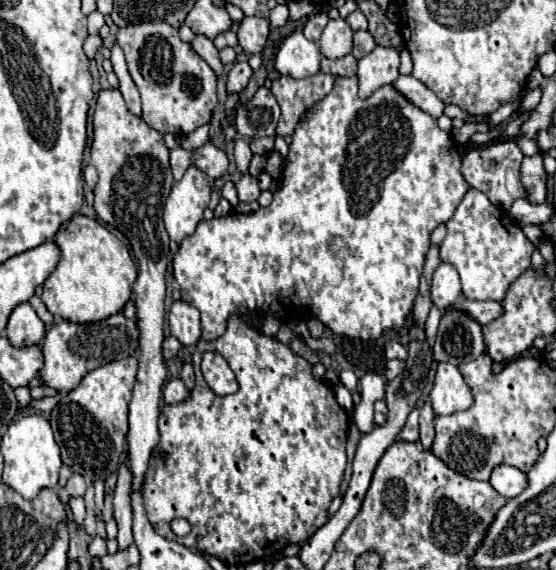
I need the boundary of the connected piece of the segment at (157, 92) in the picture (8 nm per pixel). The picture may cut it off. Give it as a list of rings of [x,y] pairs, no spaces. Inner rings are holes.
[[[160,21],[160,23],[140,23],[140,25],[128,25],[118,29],[116,43],[122,47],[126,55],[126,63],[130,69],[130,75],[142,95],[142,119],[154,127],[160,133],[172,133],[172,135],[188,135],[194,129],[210,123],[212,109],[216,107],[216,73],[212,67],[192,49],[190,43],[184,43],[178,37],[178,31]]]

